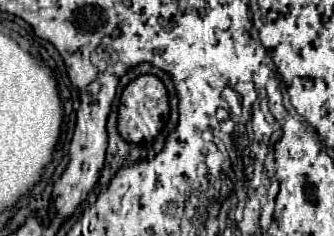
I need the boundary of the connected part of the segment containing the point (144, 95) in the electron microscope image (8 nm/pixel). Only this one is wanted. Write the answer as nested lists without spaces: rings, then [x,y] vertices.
[[[144,74],[132,80],[122,92],[118,108],[118,132],[130,144],[152,144],[152,140],[166,126],[168,116],[170,116],[170,104],[164,84],[156,76]]]

